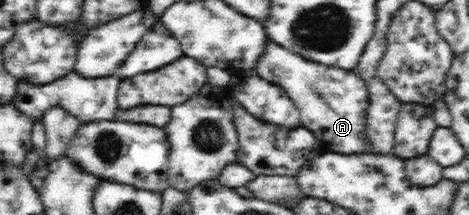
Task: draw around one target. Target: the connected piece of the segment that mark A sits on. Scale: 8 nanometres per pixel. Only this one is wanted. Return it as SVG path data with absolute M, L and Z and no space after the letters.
M270 41L265 56L253 67L257 76L277 84L299 108L303 127L315 134L317 145L323 152L340 154L362 154L367 151L365 142L365 109L367 109L367 88L352 70L329 67L296 55Z

